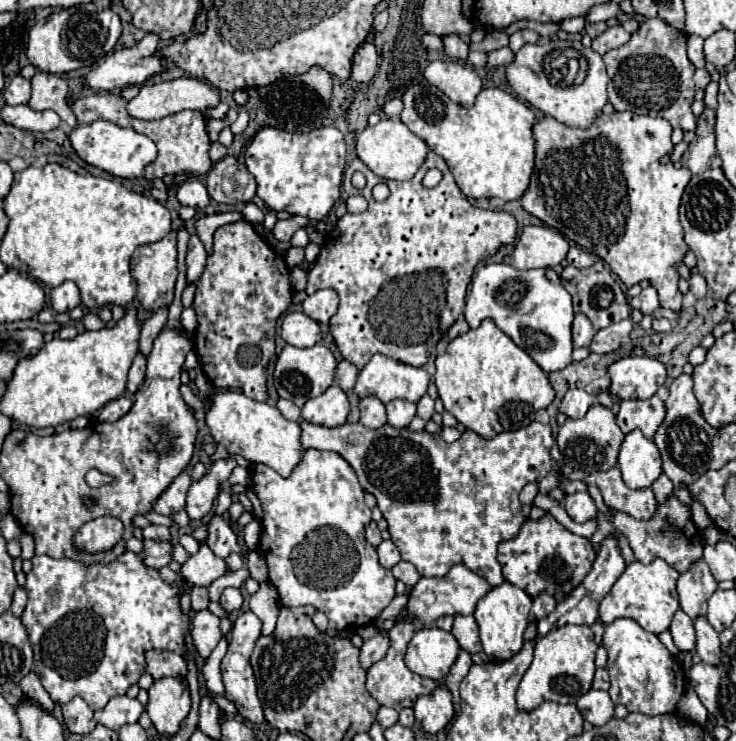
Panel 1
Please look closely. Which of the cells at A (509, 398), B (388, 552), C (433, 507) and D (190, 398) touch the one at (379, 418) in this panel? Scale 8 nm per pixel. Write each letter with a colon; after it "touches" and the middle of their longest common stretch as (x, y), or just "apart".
A: apart
B: apart
C: touches (371, 428)
D: apart

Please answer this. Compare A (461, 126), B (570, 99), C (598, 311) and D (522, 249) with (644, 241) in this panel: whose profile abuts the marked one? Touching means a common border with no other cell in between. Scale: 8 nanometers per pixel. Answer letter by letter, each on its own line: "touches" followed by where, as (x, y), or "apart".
A: touches (534, 159)
B: touches (570, 125)
C: touches (609, 268)
D: touches (558, 231)

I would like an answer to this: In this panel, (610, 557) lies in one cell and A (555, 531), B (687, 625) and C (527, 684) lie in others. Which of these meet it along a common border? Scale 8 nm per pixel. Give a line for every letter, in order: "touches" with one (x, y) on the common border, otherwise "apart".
A: touches (583, 578)
B: apart
C: touches (563, 625)

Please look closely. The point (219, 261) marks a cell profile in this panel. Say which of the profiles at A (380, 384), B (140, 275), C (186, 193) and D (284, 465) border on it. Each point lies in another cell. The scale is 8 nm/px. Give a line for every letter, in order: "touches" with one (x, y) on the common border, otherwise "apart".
A: apart
B: apart
C: apart
D: touches (243, 393)

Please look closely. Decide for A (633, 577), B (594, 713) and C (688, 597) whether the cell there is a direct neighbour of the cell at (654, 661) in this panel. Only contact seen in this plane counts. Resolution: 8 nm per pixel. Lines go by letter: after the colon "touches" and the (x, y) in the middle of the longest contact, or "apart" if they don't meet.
A: touches (635, 621)
B: touches (610, 698)
C: apart

